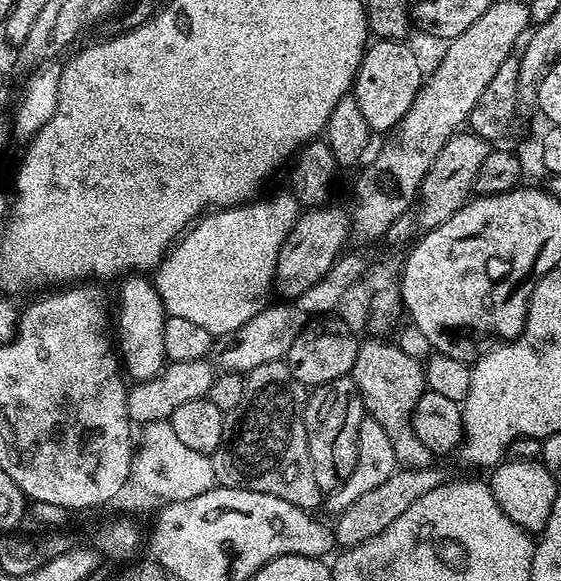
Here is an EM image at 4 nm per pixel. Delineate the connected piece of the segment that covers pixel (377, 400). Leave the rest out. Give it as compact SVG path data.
M371 338L360 341L357 360L349 375L355 381L357 392L363 401L366 417L377 420L381 428L389 436L393 444L393 456L400 467L409 470L425 470L432 465L433 455L421 440L417 440L417 432L413 432L411 413L423 395L425 383L423 380L423 362L396 346L394 341L378 342Z

